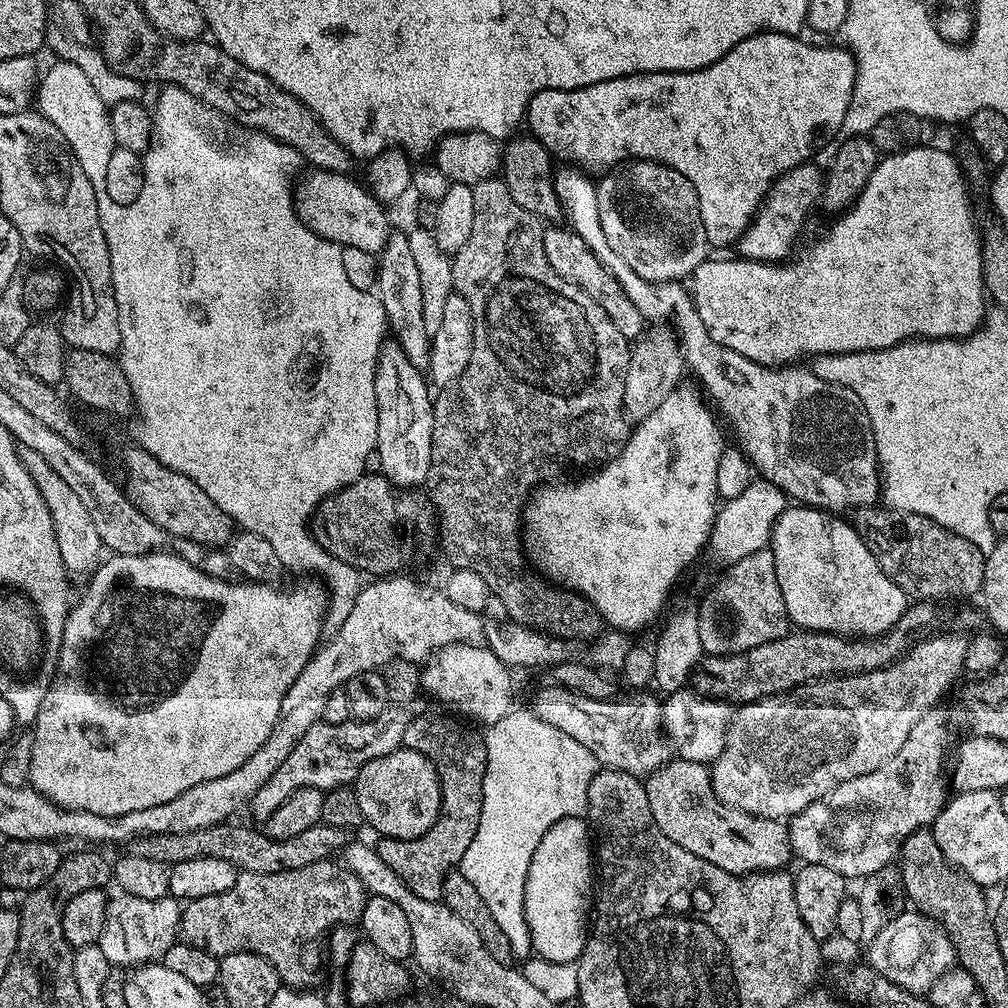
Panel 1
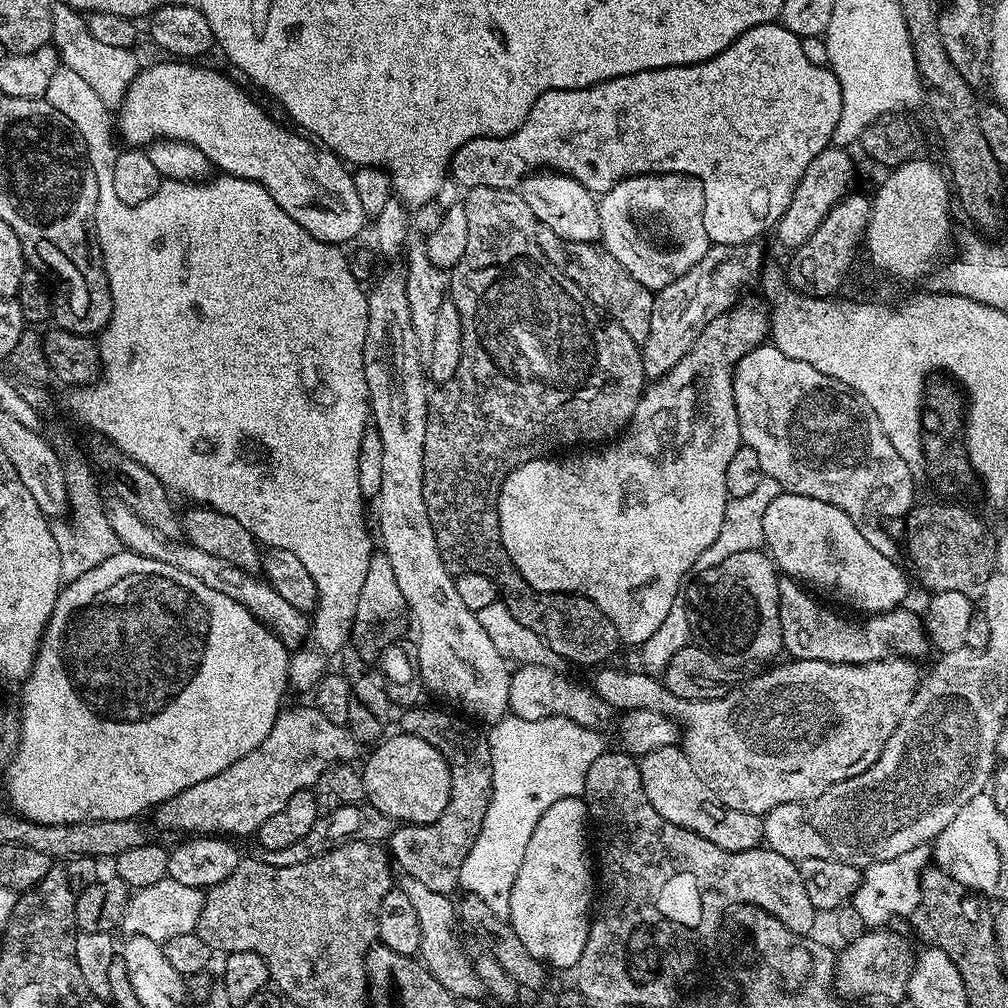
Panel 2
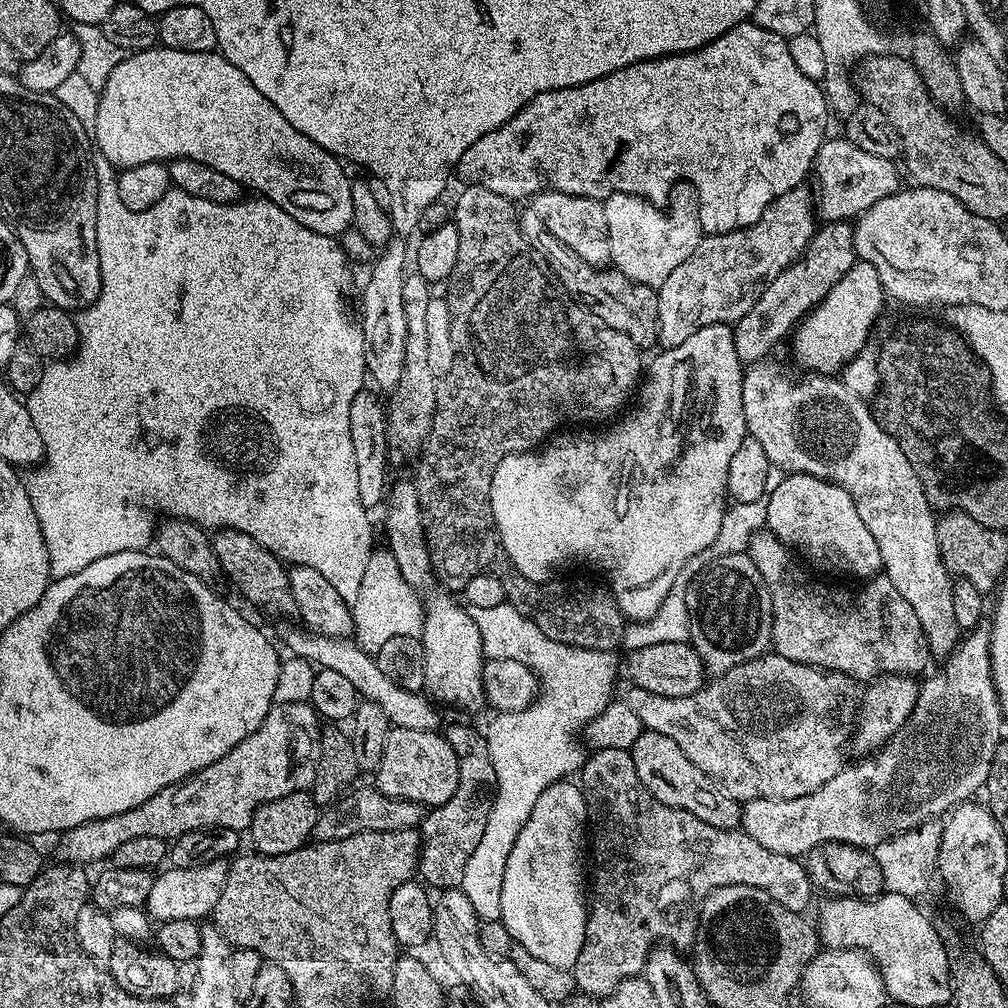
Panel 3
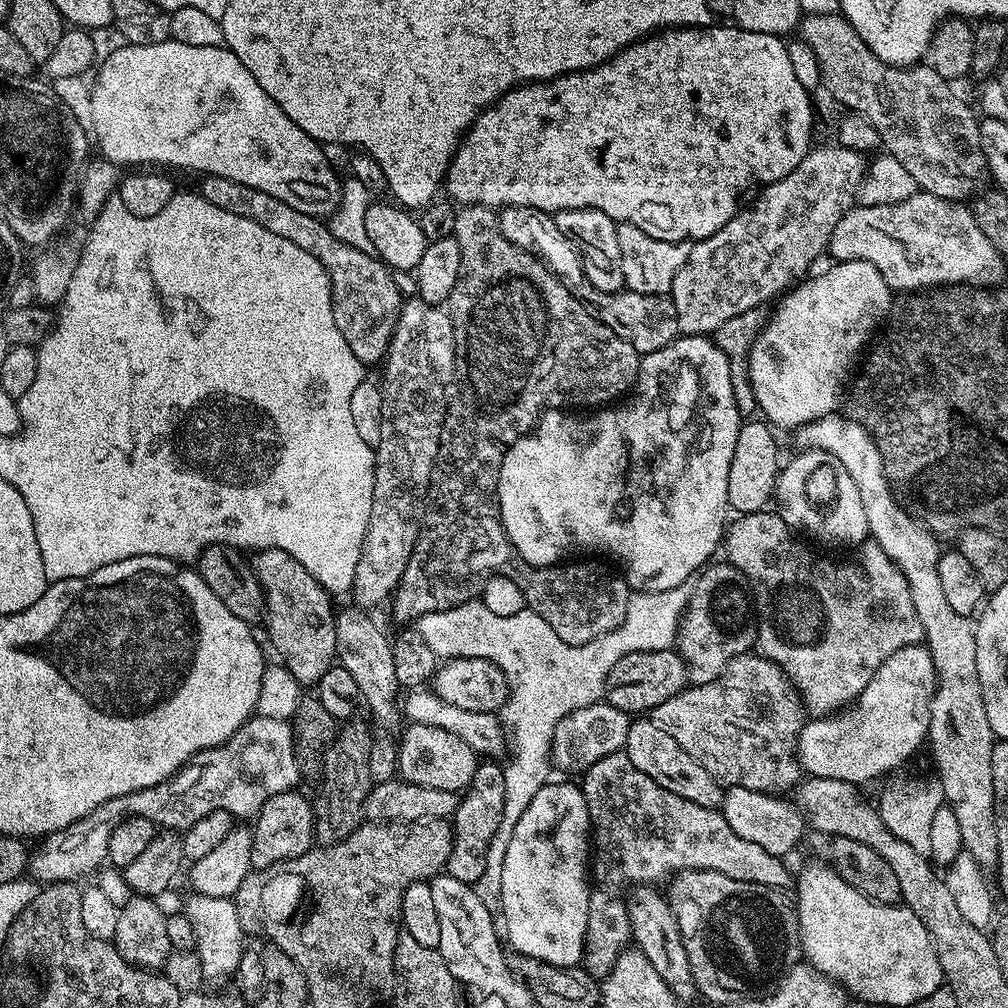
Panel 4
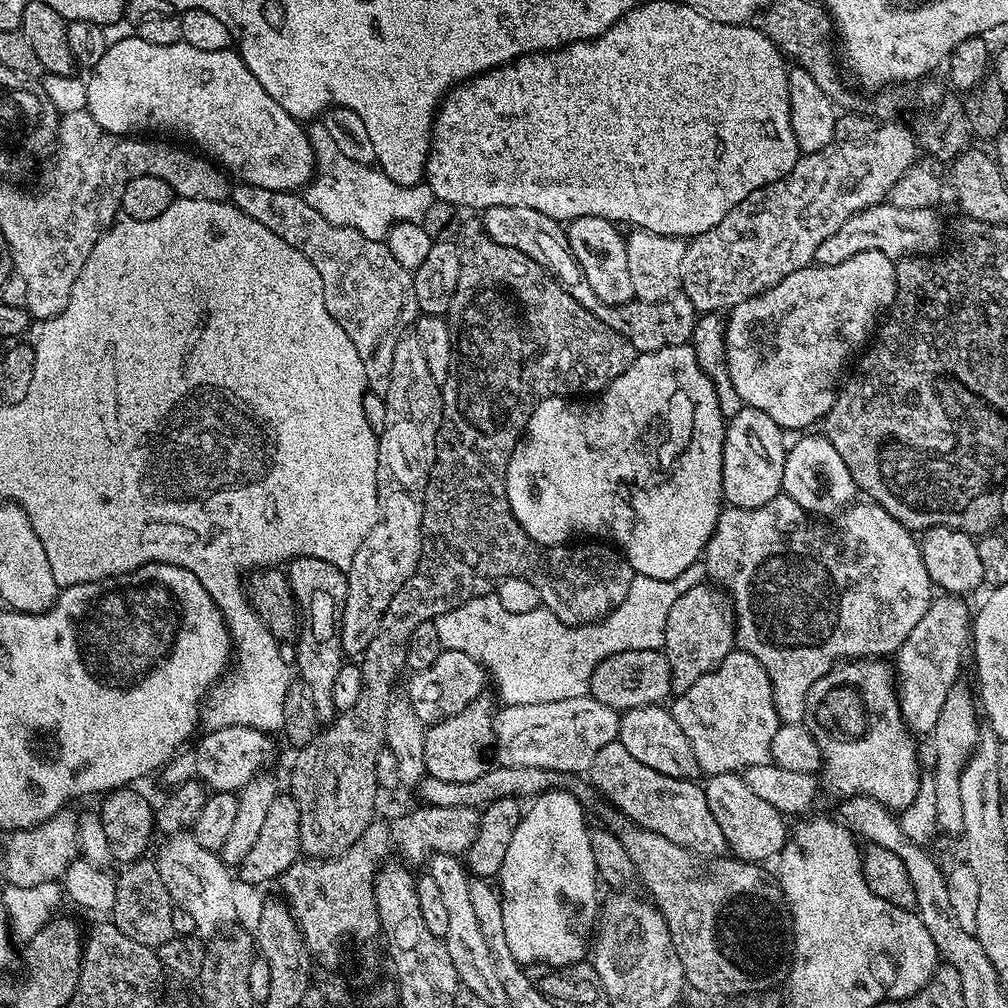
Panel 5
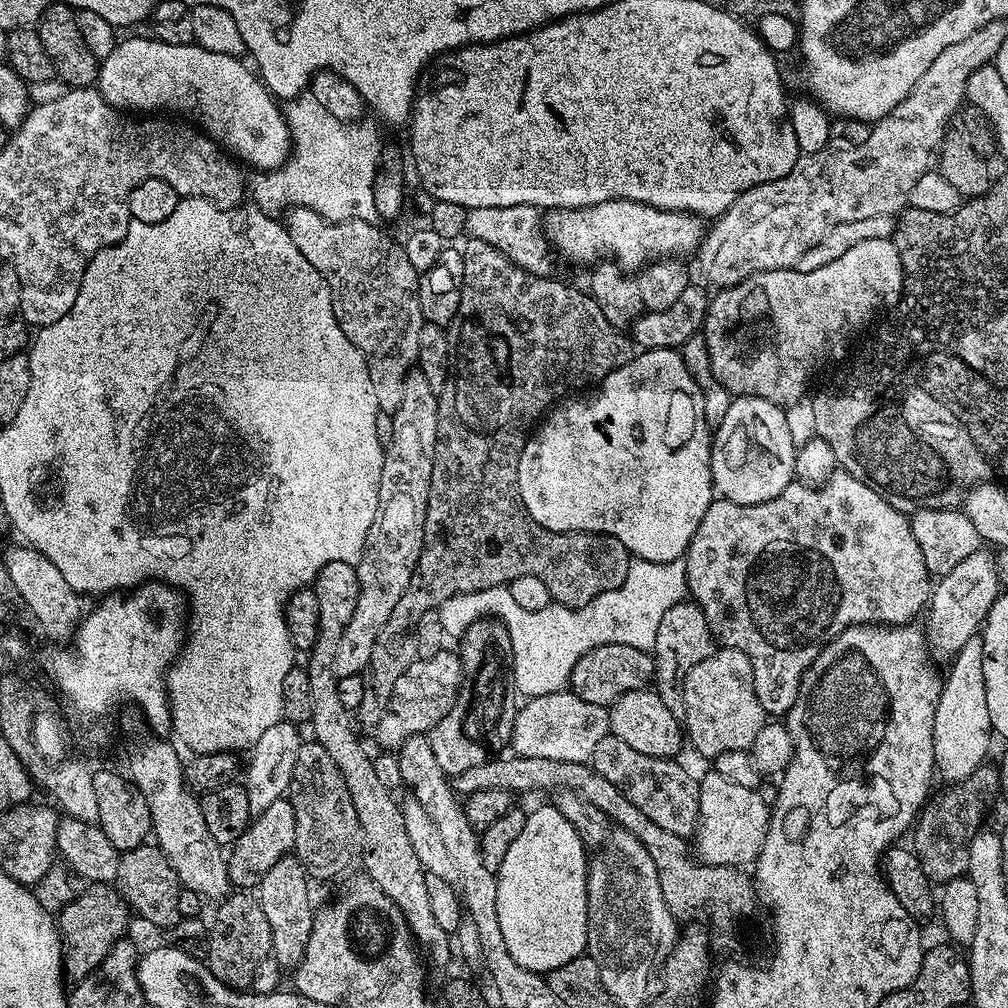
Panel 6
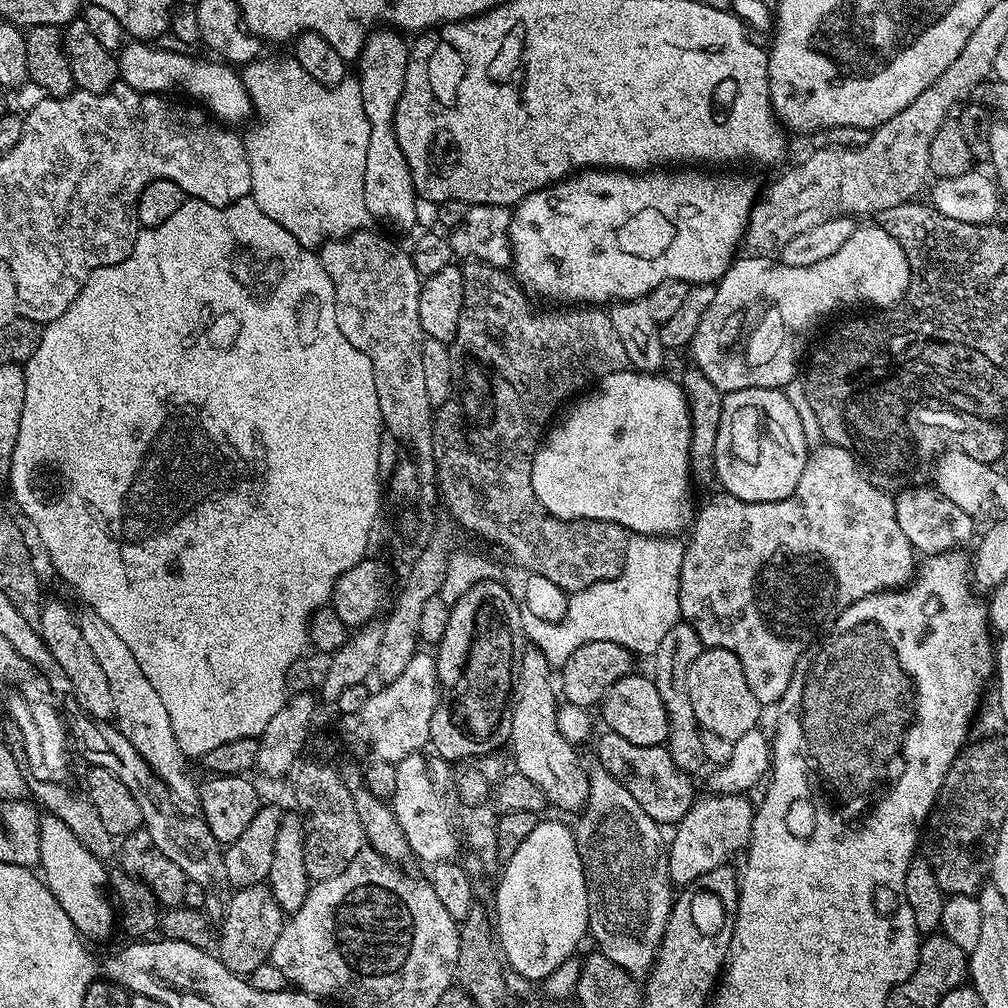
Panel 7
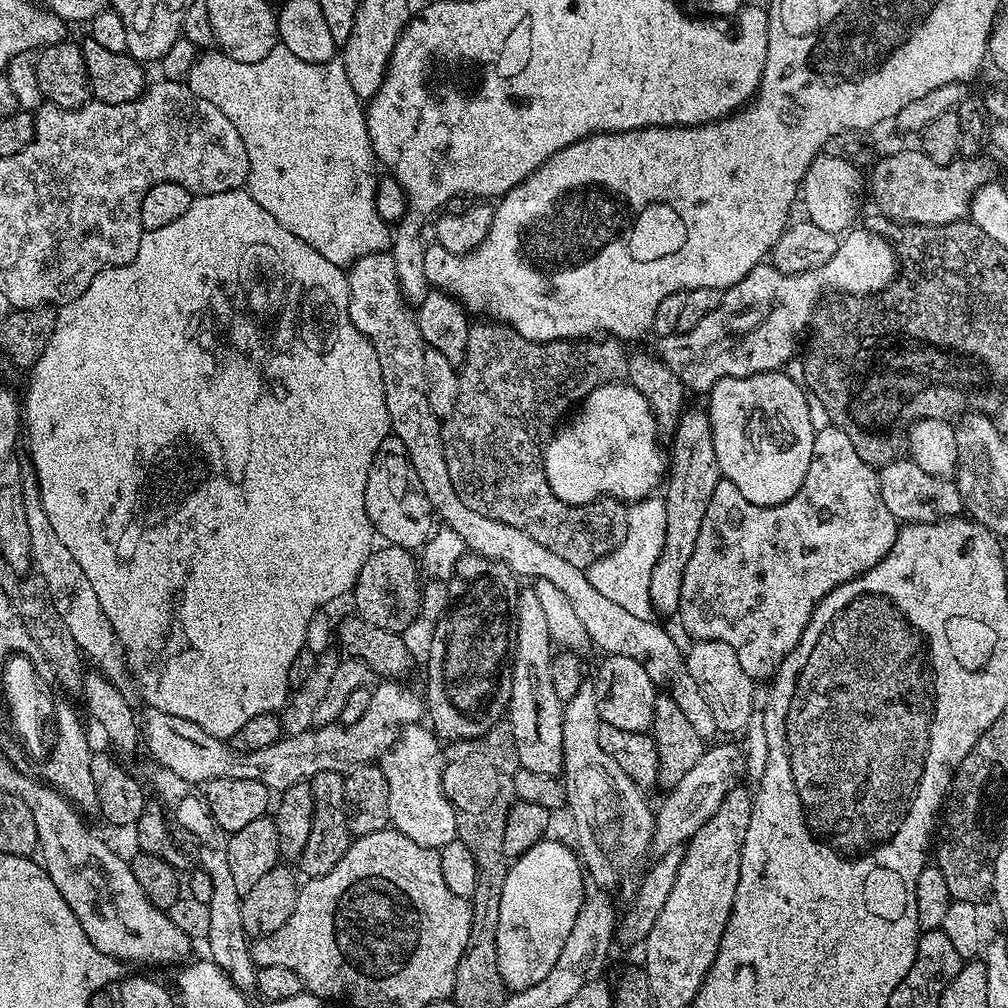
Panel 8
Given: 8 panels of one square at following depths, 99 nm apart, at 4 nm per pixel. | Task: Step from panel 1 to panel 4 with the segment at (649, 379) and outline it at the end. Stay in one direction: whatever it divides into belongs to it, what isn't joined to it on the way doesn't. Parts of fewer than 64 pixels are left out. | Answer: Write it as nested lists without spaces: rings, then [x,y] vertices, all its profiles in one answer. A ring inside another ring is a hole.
[[[839,146],[831,147],[813,147],[806,154],[806,158],[802,158],[798,167],[786,174],[786,178],[767,185],[759,193],[761,196],[757,198],[753,208],[745,207],[737,211],[730,218],[730,222],[722,226],[722,230],[710,234],[710,238],[695,241],[689,247],[682,270],[674,274],[670,293],[674,310],[678,310],[678,326],[683,335],[711,334],[718,326],[722,326],[722,322],[727,322],[751,308],[760,308],[767,300],[775,301],[785,289],[795,285],[805,275],[803,272],[820,255],[825,255],[834,226],[838,226],[841,218],[854,206],[860,184],[866,175],[865,153]]]

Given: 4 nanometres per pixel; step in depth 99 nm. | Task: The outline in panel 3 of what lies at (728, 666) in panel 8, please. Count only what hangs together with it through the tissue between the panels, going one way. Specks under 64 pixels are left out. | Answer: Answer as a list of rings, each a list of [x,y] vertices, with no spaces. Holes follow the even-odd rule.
[[[765,654],[709,679],[703,688],[686,698],[666,698],[662,694],[650,694],[650,690],[628,686],[622,703],[638,714],[647,731],[674,738],[682,754],[708,775],[717,788],[723,788],[731,800],[789,800],[814,794],[845,767],[844,744],[854,732],[854,704],[852,708],[848,684],[849,677],[838,672],[823,672],[808,664],[790,662],[790,658]]]

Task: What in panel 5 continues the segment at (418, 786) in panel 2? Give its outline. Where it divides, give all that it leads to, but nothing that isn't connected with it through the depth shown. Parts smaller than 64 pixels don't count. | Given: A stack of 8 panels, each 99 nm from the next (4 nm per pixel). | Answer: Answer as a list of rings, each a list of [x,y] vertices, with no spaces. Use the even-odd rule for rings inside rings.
[[[482,694],[466,706],[458,714],[445,720],[439,720],[425,731],[426,740],[426,766],[425,773],[434,778],[442,778],[442,782],[470,782],[474,778],[482,778],[482,774],[490,767],[490,749],[494,744],[494,707],[488,694]]]

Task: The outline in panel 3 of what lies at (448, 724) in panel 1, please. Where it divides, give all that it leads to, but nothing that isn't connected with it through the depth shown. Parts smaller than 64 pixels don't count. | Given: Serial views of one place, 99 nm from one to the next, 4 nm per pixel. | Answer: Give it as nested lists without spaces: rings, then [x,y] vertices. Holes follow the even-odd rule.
[[[452,724],[446,729],[446,735],[454,754],[460,757],[458,790],[454,790],[454,794],[445,804],[441,804],[439,808],[431,809],[425,815],[418,829],[422,841],[418,872],[422,877],[423,883],[432,890],[447,890],[460,887],[462,874],[466,874],[466,862],[470,862],[470,854],[474,854],[478,841],[482,839],[482,834],[486,830],[486,822],[490,822],[492,803],[496,801],[494,762],[490,762],[488,741],[485,733],[483,731],[475,732],[474,729],[467,728],[464,724]]]

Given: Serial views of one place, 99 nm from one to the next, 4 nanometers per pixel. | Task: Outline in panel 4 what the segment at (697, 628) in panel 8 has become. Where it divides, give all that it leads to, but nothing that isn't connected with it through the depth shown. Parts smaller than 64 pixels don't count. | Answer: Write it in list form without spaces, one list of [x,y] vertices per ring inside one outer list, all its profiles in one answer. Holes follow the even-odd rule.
[[[763,510],[737,515],[727,525],[722,548],[723,551],[728,551],[727,563],[734,565],[748,579],[751,588],[750,595],[754,601],[754,615],[757,619],[755,647],[758,649],[759,655],[765,656],[772,664],[777,664],[788,675],[788,681],[796,687],[800,694],[803,707],[813,717],[823,718],[851,705],[856,697],[862,694],[862,690],[866,690],[870,678],[874,678],[878,666],[882,666],[882,662],[886,662],[886,658],[890,658],[890,654],[894,654],[911,644],[921,643],[924,628],[920,625],[920,619],[914,606],[914,598],[911,597],[910,586],[902,574],[902,570],[886,554],[886,550],[882,550],[880,544],[865,542],[859,545],[857,552],[860,553],[857,554],[856,560],[848,560],[845,564],[835,564],[832,560],[819,560],[799,539],[803,540],[793,529],[788,527],[787,522],[779,514],[772,510]]]

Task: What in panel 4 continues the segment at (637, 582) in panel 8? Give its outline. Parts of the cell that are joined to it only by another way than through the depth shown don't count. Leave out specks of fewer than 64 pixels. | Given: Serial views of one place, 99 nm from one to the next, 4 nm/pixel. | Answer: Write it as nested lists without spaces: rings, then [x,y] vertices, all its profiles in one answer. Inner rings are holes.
[[[691,583],[661,592],[632,592],[624,621],[610,630],[610,634],[602,634],[585,644],[562,642],[536,612],[525,610],[513,616],[494,614],[486,610],[479,599],[468,600],[450,610],[427,612],[415,621],[416,631],[426,638],[430,650],[434,650],[441,661],[457,658],[489,660],[498,665],[508,683],[508,700],[498,713],[510,745],[508,764],[503,765],[506,806],[502,806],[502,822],[488,847],[486,870],[482,870],[482,878],[474,886],[493,914],[500,912],[502,862],[506,858],[506,846],[510,846],[510,834],[514,826],[518,826],[522,810],[530,806],[530,798],[538,794],[542,785],[549,783],[552,738],[558,722],[574,710],[601,703],[610,670],[614,670],[614,665],[626,658],[626,654],[672,648],[691,593]]]

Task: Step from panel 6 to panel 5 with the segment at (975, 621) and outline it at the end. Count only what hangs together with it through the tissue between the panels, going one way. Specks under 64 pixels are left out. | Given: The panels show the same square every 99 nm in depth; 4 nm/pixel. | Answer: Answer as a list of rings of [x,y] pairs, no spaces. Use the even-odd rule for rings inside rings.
[[[956,594],[937,595],[926,614],[922,614],[922,622],[910,630],[910,638],[906,638],[894,654],[894,680],[898,685],[900,714],[913,733],[934,732],[942,704],[957,683],[960,658],[964,647],[967,649],[970,644],[970,608],[968,612],[960,600],[963,599]]]

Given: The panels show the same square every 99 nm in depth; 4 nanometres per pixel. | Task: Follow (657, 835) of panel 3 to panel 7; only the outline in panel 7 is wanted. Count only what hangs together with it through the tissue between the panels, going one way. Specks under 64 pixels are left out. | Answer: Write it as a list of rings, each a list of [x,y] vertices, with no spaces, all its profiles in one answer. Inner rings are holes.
[[[601,731],[600,741],[596,744],[596,756],[599,767],[605,768],[630,794],[634,794],[634,802],[650,814],[661,826],[675,826],[681,818],[691,810],[698,792],[692,789],[693,777],[684,772],[674,762],[674,758],[664,746],[634,746],[634,742],[626,742],[622,734]]]

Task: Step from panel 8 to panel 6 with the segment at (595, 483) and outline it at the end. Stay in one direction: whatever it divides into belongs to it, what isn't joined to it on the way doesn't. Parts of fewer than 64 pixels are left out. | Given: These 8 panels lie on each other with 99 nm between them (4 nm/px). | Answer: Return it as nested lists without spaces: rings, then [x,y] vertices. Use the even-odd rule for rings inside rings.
[[[658,348],[658,386],[638,386],[638,390],[608,390],[604,396],[602,389],[597,387],[592,401],[572,400],[576,398],[564,398],[559,401],[543,417],[535,434],[529,435],[518,462],[518,474],[516,485],[520,502],[528,512],[528,517],[538,526],[542,526],[551,532],[602,532],[606,536],[613,536],[622,541],[628,552],[637,559],[658,562],[666,562],[681,559],[686,553],[689,543],[693,540],[694,533],[705,517],[706,510],[714,499],[712,486],[712,428],[705,420],[705,403],[702,399],[703,392],[699,390],[694,378],[690,378],[690,370],[686,370],[686,362],[680,357],[675,348]],[[620,396],[622,400],[614,402],[610,398]],[[544,424],[544,425],[543,425]],[[537,435],[537,436],[536,436]]]

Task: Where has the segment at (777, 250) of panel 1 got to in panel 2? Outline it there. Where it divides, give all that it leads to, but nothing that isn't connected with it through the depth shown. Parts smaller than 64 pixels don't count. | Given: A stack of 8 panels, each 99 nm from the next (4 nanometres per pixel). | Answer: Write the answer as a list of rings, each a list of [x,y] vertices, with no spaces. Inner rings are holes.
[[[829,146],[822,150],[822,154],[818,154],[818,158],[814,158],[814,162],[810,162],[810,166],[806,166],[806,174],[802,174],[790,198],[790,206],[786,206],[774,229],[774,235],[780,239],[782,247],[795,250],[802,246],[802,242],[806,242],[806,238],[810,238],[810,234],[818,230],[822,218],[826,218],[832,207],[848,195],[848,183],[852,180],[852,160],[848,155],[845,149]]]

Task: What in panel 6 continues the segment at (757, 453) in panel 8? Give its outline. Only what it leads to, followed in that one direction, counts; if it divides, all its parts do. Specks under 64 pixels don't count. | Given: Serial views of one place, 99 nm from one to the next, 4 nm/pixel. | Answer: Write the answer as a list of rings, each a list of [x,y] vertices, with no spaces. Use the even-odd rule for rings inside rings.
[[[757,396],[735,397],[730,402],[726,418],[715,425],[712,436],[712,486],[715,495],[725,500],[732,496],[730,502],[736,502],[736,484],[732,484],[732,480],[752,480],[752,484],[756,484],[756,472],[764,472],[764,476],[760,476],[760,484],[768,480],[768,484],[780,484],[780,488],[786,490],[786,486],[793,483],[796,474],[797,451],[798,446],[790,436],[787,426],[787,414],[781,405]],[[752,448],[768,448],[764,456],[768,456],[768,460],[776,460],[776,464],[756,464],[756,452],[752,452]]]

